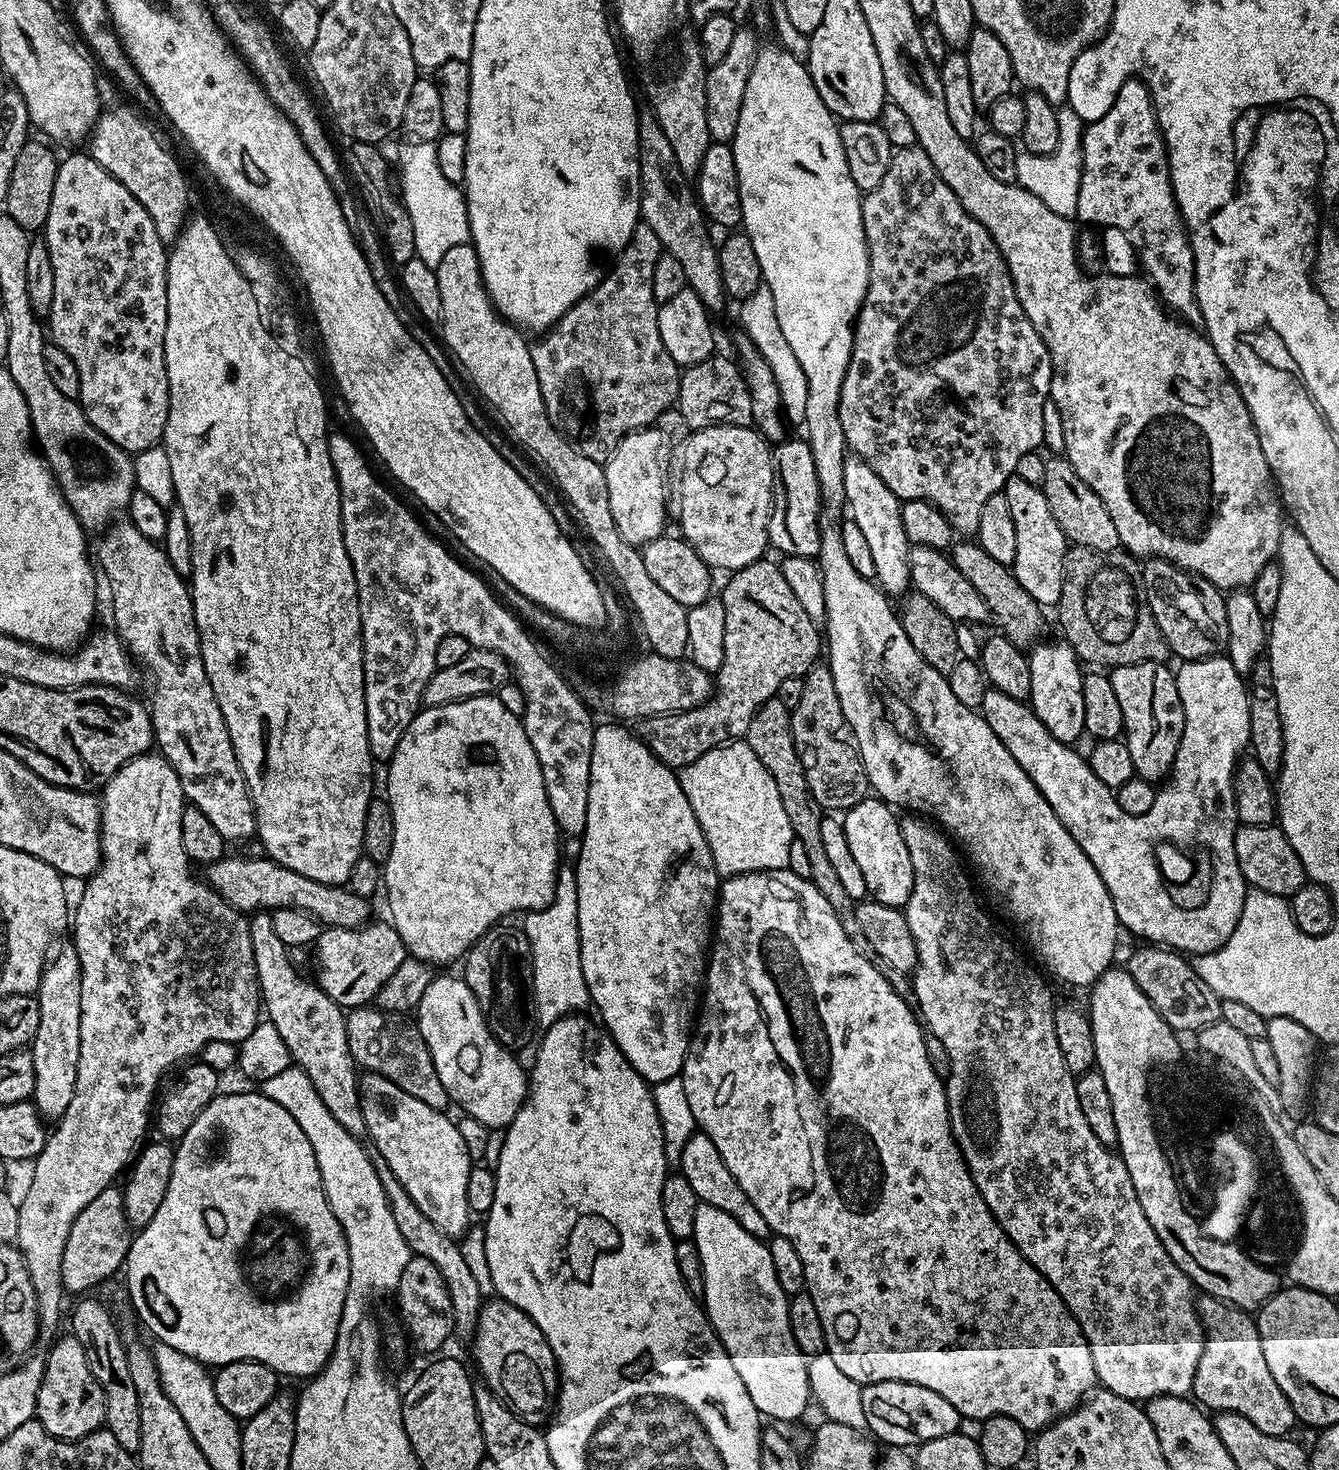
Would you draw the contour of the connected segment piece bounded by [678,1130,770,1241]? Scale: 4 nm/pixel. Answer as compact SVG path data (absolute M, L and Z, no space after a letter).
M699 1130L693 1132L690 1140L686 1142L686 1146L682 1146L678 1167L680 1167L678 1168L679 1175L684 1176L686 1182L690 1182L690 1187L694 1190L699 1203L718 1206L718 1210L726 1210L726 1214L730 1214L730 1218L734 1218L734 1222L738 1222L738 1226L742 1226L742 1230L746 1230L746 1234L762 1241L769 1239L770 1229L766 1218L762 1218L758 1206L754 1206L754 1202L750 1202L750 1198L746 1198L746 1190L742 1190L742 1186L738 1186L734 1174L730 1174L730 1170L726 1170L726 1162L722 1162L722 1158L718 1154L718 1146L714 1146L714 1142L710 1142L710 1138L705 1132Z

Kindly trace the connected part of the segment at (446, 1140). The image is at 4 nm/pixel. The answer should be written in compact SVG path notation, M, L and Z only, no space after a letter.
M365 1071L359 1081L362 1118L366 1118L370 1142L378 1146L382 1158L386 1158L386 1166L394 1170L406 1194L414 1198L419 1210L436 1228L453 1238L464 1235L472 1222L467 1182L474 1158L468 1153L459 1123L452 1121L447 1111L418 1102L414 1094L406 1094L382 1074Z

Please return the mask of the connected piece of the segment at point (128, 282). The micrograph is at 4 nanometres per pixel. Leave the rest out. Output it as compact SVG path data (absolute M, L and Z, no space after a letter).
M76 152L59 161L56 165L54 178L54 198L50 198L50 214L46 214L46 222L42 229L42 239L48 247L50 263L54 272L53 305L46 317L47 327L50 329L51 343L57 344L70 358L74 358L74 366L78 366L78 378L82 378L79 405L83 408L86 418L110 442L114 442L121 450L135 454L155 448L163 441L164 427L168 421L168 407L170 406L170 390L168 389L168 375L166 374L166 322L168 321L168 303L166 302L166 278L168 277L168 252L166 245L158 238L158 230L154 230L154 222L150 222L150 214L146 214L146 206L118 182L91 156Z

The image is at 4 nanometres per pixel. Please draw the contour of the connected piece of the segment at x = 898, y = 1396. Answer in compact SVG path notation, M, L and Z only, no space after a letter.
M883 1380L877 1384L865 1384L861 1387L862 1414L867 1431L877 1441L888 1446L907 1449L908 1444L919 1446L934 1438L942 1438L946 1434L957 1431L962 1419L958 1410L942 1398L942 1394L934 1394L926 1386L907 1384L897 1380Z

